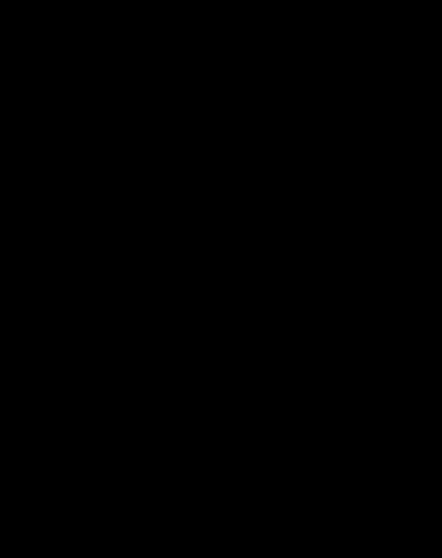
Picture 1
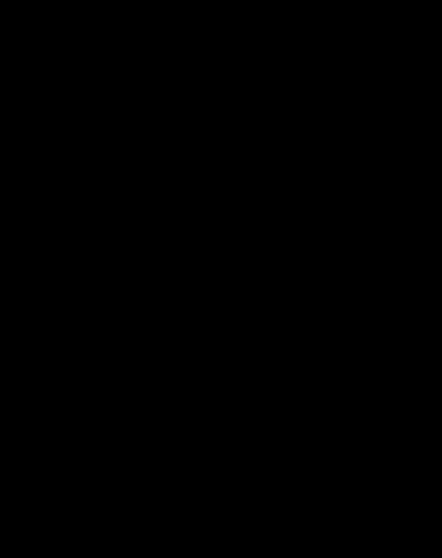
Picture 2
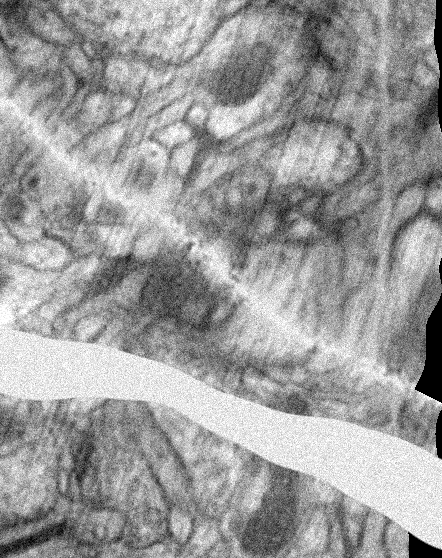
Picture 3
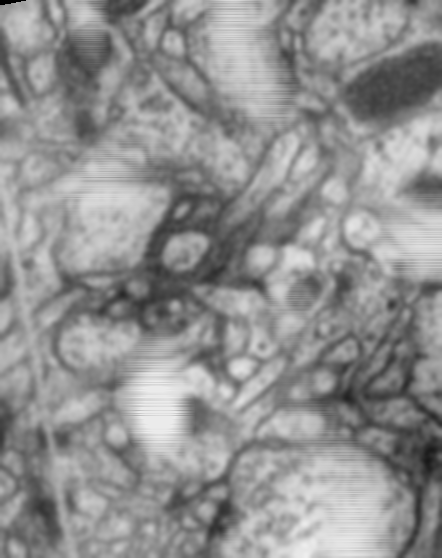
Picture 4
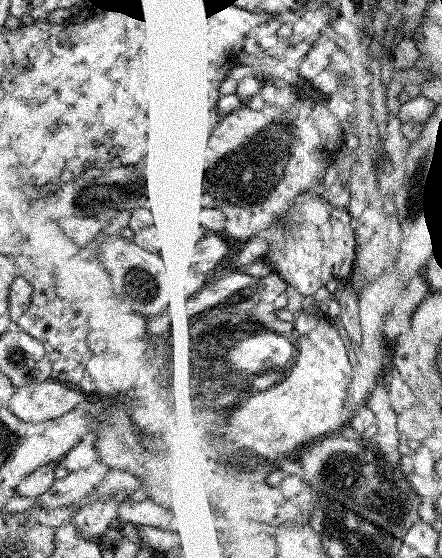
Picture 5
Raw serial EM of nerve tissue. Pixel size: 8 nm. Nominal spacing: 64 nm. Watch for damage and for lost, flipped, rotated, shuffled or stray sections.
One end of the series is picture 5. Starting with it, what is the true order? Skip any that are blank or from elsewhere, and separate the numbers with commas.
5, 3, 4

